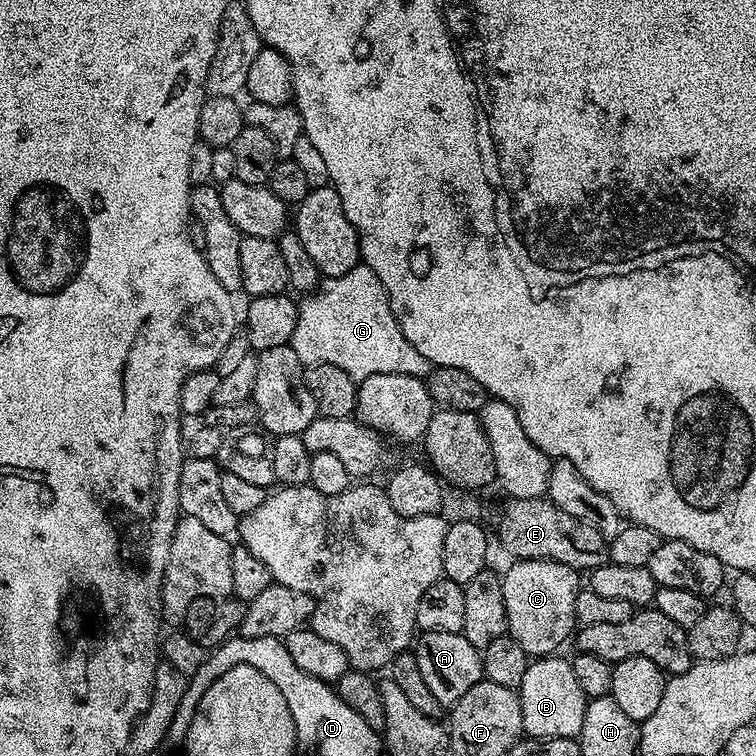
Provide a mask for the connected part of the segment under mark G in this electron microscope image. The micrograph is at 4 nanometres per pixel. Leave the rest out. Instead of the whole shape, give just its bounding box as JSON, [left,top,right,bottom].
[290,262,430,382]

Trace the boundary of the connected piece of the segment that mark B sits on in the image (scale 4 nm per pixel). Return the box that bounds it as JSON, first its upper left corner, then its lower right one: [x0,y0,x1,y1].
[518,654,588,740]

